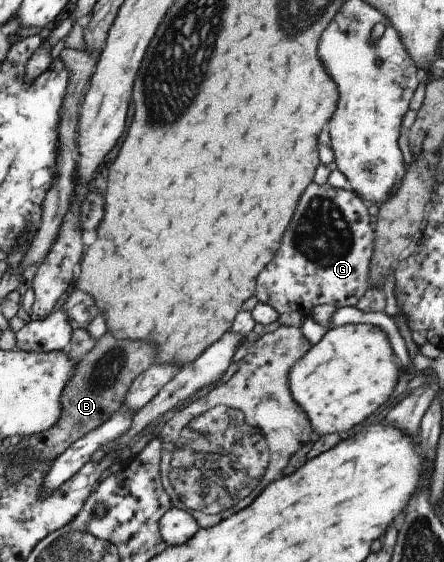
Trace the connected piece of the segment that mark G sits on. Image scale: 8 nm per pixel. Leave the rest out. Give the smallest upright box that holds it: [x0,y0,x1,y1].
[254,182,374,317]

